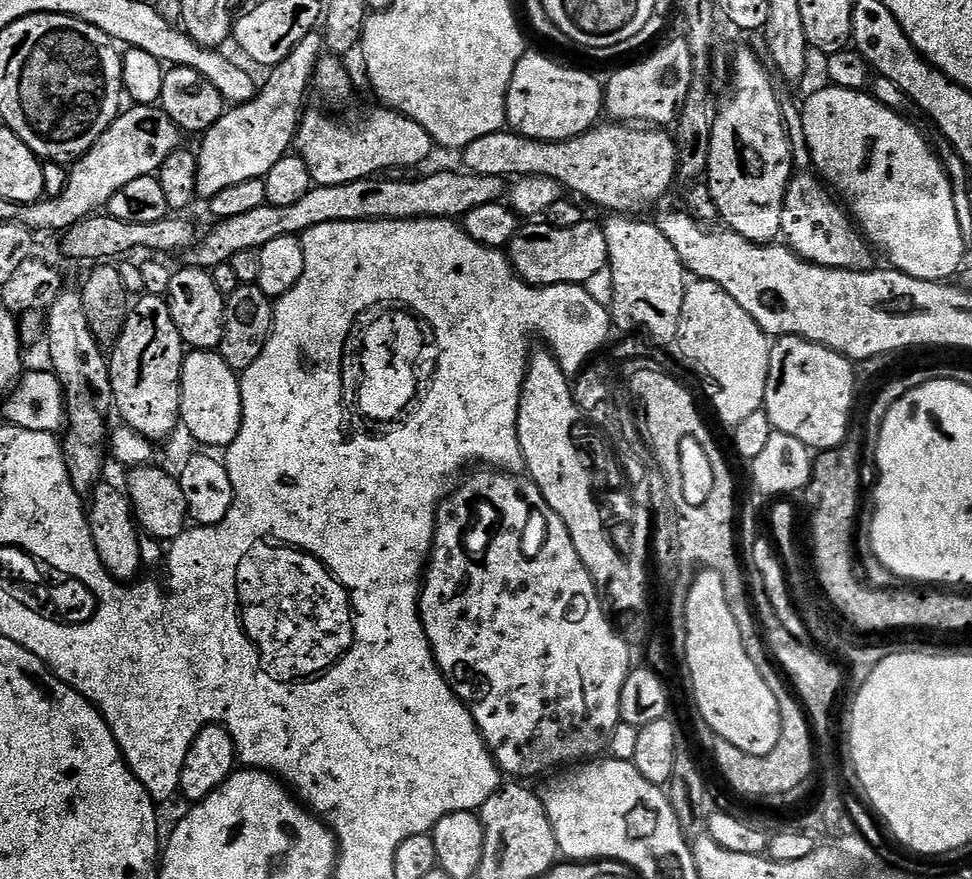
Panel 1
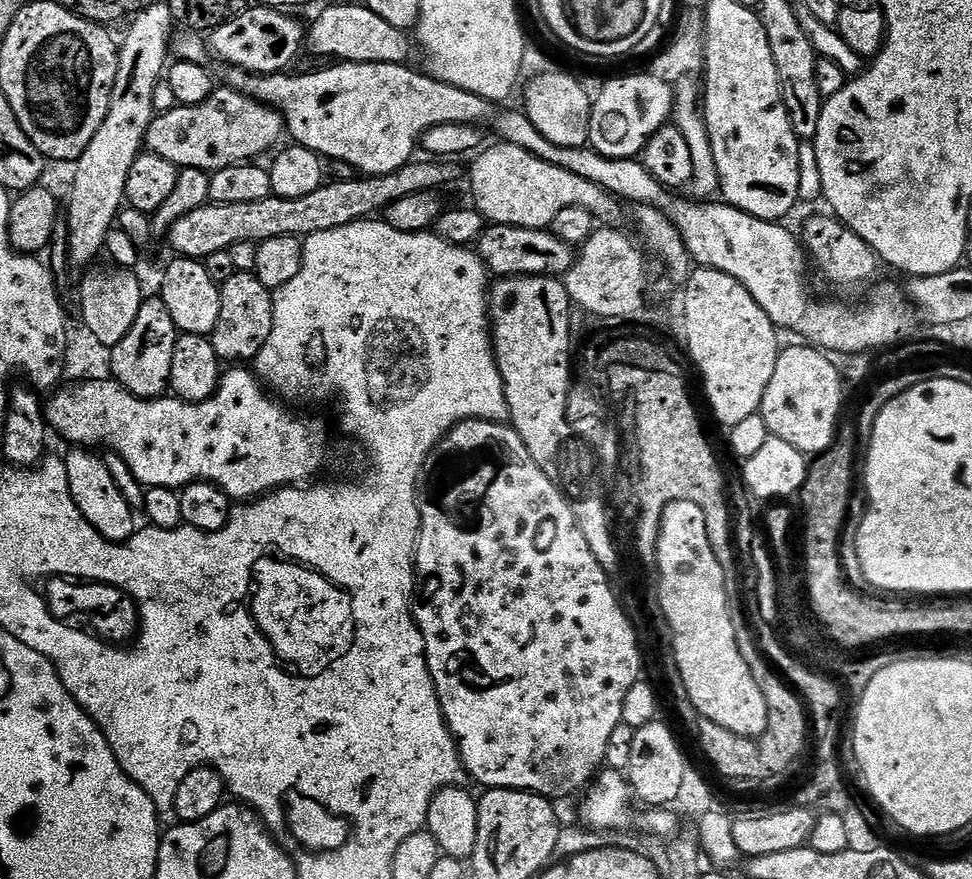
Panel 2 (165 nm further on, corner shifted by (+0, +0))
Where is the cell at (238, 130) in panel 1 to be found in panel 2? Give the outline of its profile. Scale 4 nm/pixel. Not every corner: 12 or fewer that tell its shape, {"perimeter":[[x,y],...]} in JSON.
{"perimeter":[[332,4],[306,32],[316,56],[403,64],[405,29],[360,4]]}

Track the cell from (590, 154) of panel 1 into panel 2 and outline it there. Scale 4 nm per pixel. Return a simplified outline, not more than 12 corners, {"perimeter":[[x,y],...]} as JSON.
{"perimeter":[[413,159],[306,198],[204,204],[166,236],[203,261],[238,242],[306,237],[444,190],[459,163]]}

